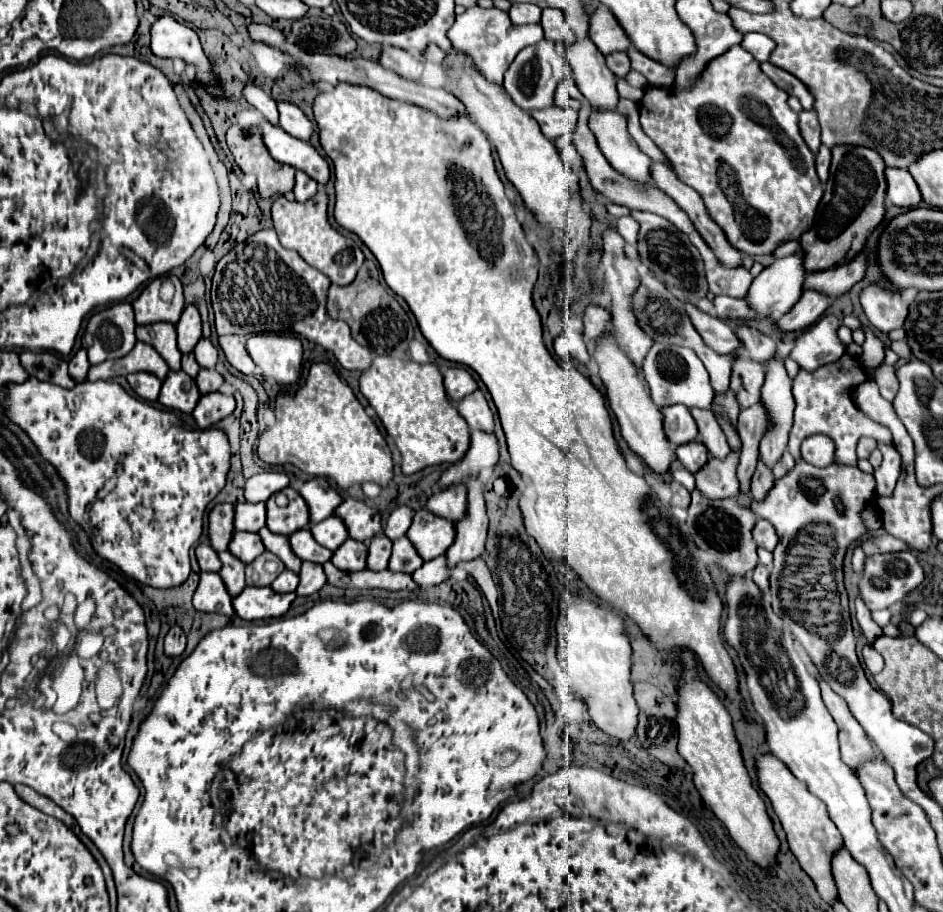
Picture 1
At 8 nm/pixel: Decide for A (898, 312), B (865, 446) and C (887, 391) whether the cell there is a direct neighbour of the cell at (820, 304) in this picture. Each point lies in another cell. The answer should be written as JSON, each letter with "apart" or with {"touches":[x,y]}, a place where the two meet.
{"A":"apart","B":"apart","C":"apart"}

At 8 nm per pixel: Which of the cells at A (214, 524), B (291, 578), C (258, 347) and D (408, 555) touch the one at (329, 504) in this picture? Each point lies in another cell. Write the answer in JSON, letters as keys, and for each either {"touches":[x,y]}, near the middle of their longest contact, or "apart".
{"A":"apart","B":"apart","C":"apart","D":"apart"}

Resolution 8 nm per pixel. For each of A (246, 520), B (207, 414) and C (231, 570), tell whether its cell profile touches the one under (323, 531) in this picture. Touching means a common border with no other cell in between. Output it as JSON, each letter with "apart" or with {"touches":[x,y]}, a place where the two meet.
{"A":"apart","B":"apart","C":"apart"}

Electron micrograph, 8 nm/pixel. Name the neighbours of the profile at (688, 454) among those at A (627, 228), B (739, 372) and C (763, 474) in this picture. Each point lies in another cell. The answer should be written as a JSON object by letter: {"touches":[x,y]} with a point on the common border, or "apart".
{"A":"apart","B":"apart","C":"apart"}

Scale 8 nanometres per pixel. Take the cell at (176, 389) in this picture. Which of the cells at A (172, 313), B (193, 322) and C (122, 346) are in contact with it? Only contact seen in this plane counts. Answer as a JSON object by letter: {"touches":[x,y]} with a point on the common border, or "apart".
{"A":"apart","B":"apart","C":"apart"}

